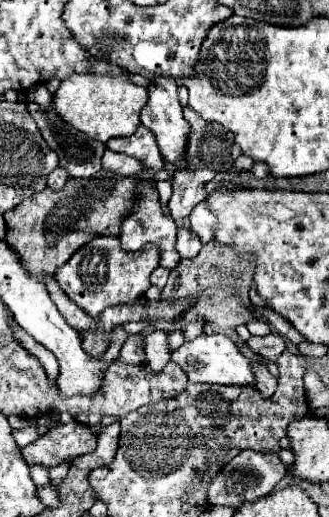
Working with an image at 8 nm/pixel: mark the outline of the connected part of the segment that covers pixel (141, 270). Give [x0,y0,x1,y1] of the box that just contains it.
[55,237,159,317]

